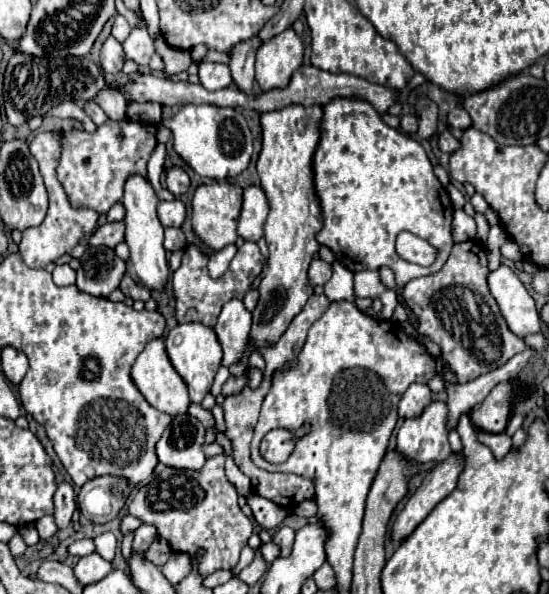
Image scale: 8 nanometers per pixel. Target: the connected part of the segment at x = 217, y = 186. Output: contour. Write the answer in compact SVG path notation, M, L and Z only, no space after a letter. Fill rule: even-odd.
M213 181L209 185L197 187L193 195L191 221L193 221L193 233L197 235L201 245L205 245L209 251L221 251L225 245L237 241L237 219L241 213L241 201L243 201L243 189L233 183Z

